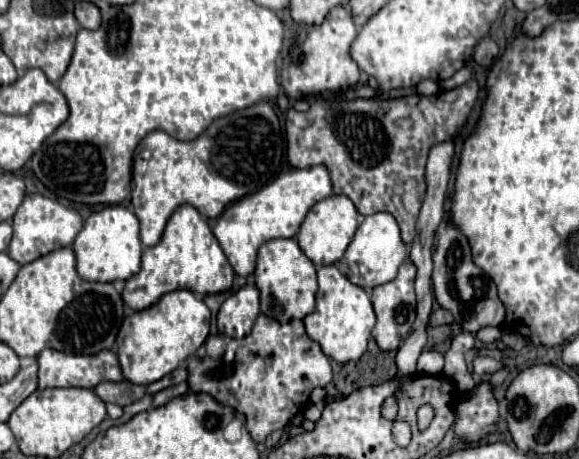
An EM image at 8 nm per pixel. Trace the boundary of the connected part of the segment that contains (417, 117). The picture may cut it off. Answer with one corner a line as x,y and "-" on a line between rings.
467,80
463,86
439,92
433,96
407,96
401,100
317,100
307,112
287,112
287,158
295,168
309,168
325,164
331,172
335,194
345,194
357,208
359,214
369,216
375,212
389,212
395,216
401,228
403,242
409,246
415,240
415,220
425,198
425,164
431,146
445,142
457,134
465,124
471,108
477,102
479,86
475,80

